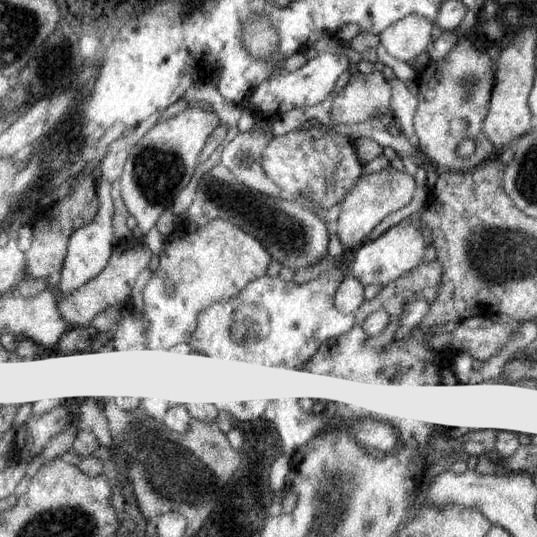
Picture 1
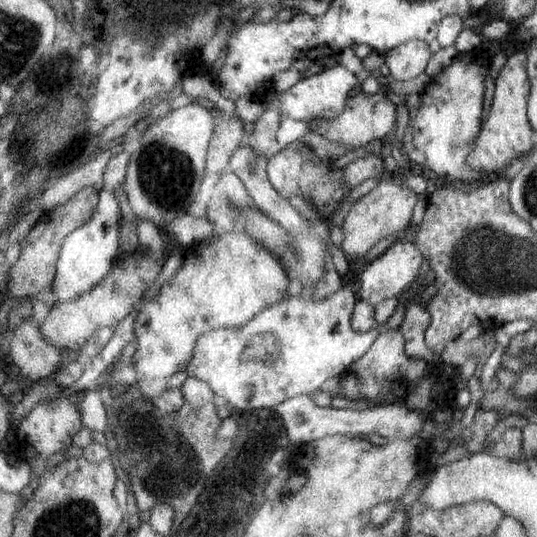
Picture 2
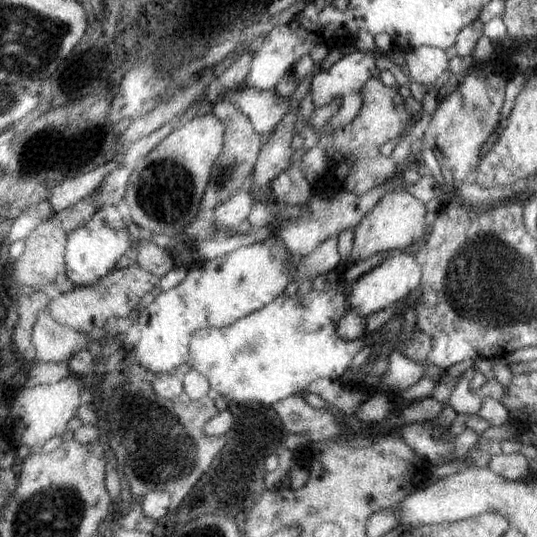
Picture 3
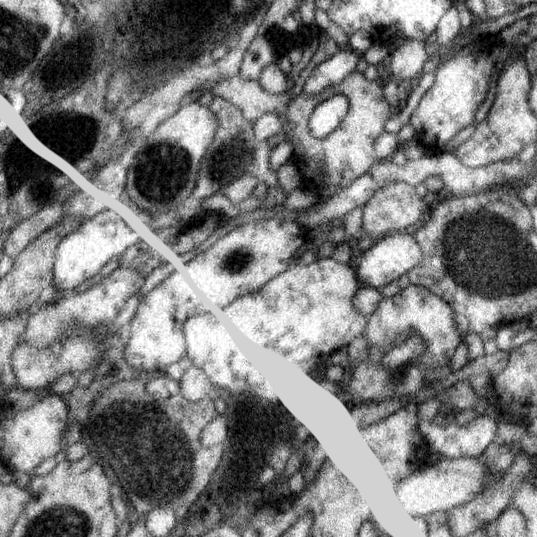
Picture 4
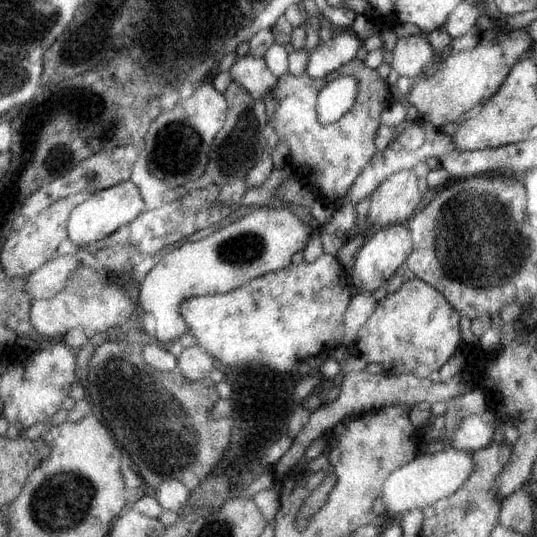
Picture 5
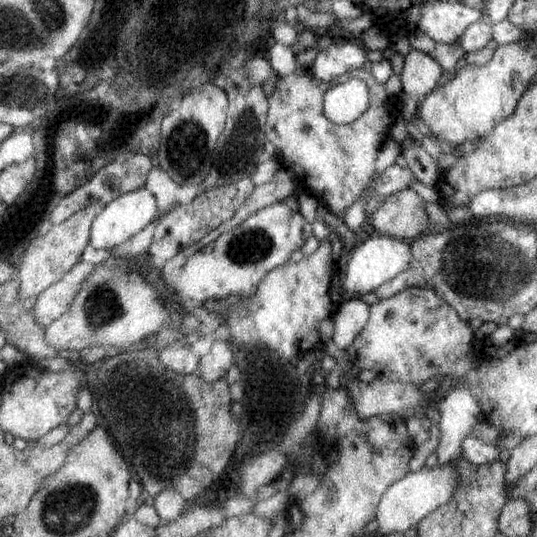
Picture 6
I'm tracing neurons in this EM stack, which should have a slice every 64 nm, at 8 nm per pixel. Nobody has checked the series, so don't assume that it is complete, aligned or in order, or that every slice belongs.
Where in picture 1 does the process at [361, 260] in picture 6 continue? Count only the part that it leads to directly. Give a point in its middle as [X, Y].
[394, 254]

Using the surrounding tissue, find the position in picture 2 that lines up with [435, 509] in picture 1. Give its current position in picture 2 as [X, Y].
[447, 497]

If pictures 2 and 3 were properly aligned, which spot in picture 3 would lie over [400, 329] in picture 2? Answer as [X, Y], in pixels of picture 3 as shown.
[392, 343]

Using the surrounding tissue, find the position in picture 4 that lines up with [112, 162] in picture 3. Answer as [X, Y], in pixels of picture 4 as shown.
[108, 156]

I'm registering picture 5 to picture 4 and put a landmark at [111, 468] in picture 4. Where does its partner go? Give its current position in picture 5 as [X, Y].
[117, 433]

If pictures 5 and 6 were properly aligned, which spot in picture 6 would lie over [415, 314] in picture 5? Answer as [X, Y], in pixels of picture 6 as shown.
[418, 318]

